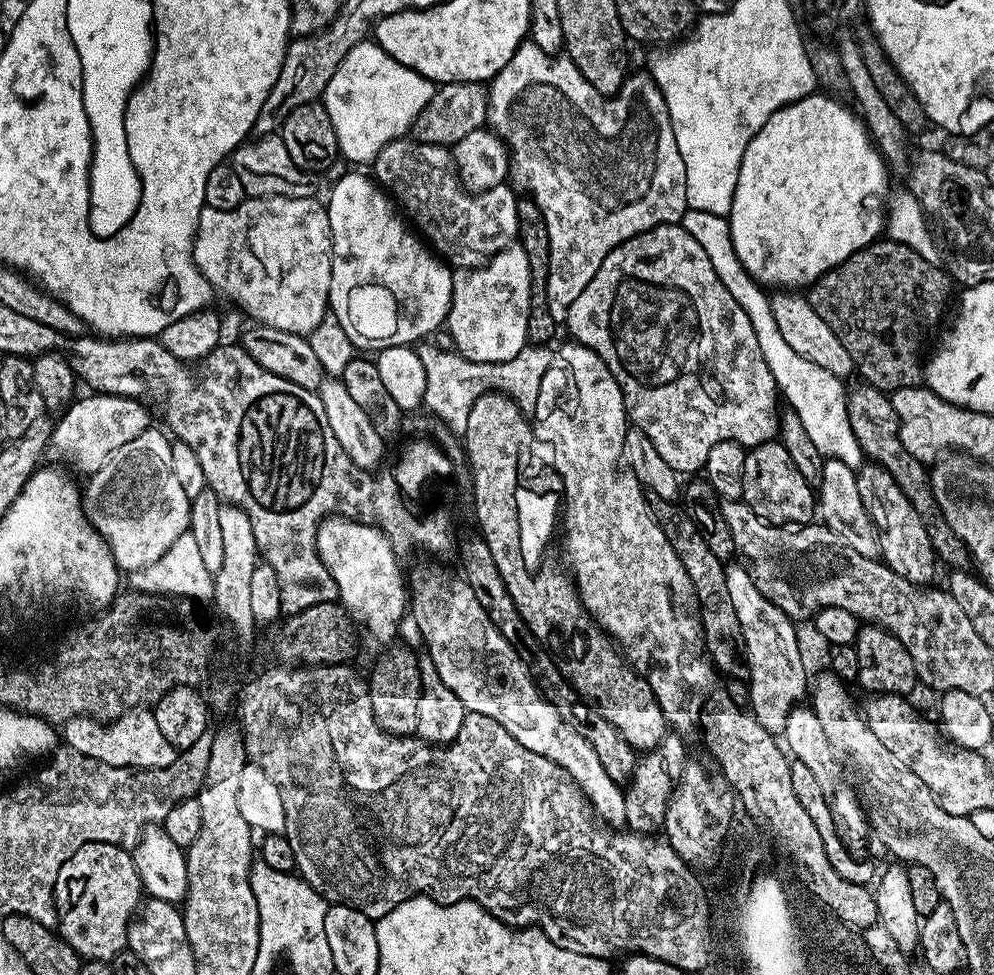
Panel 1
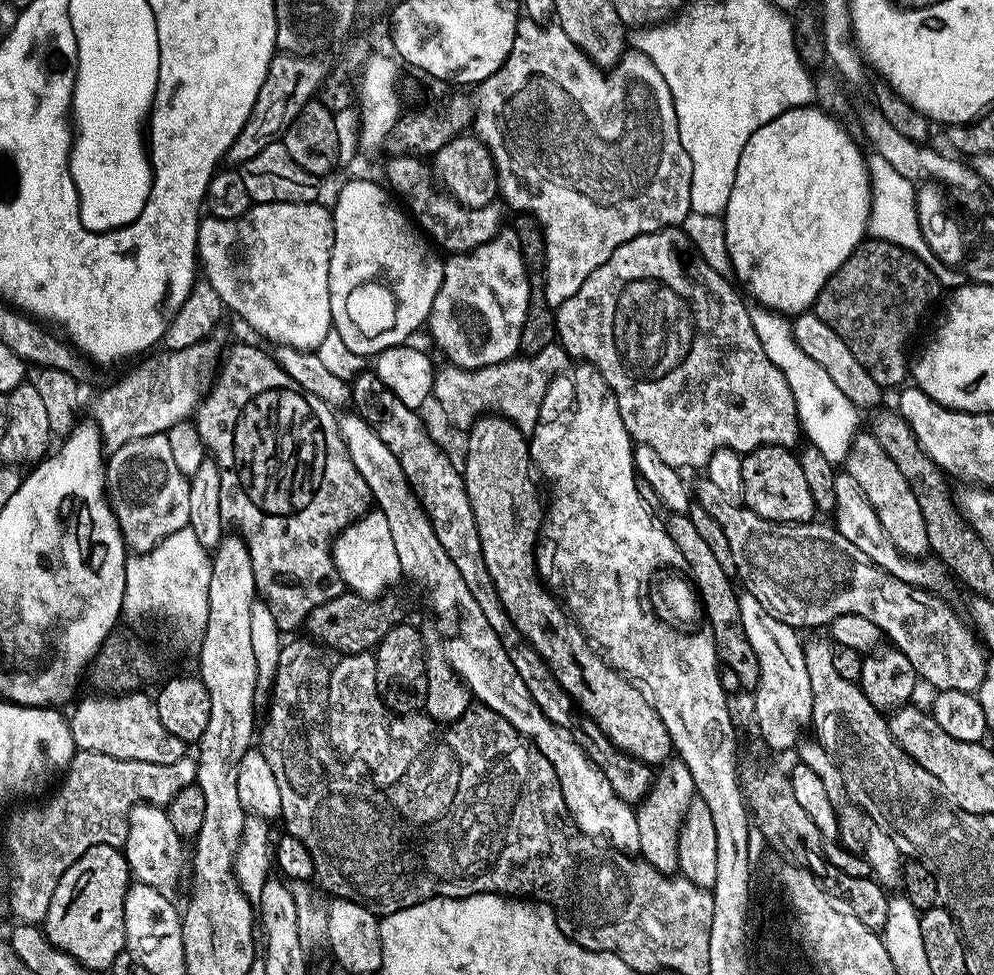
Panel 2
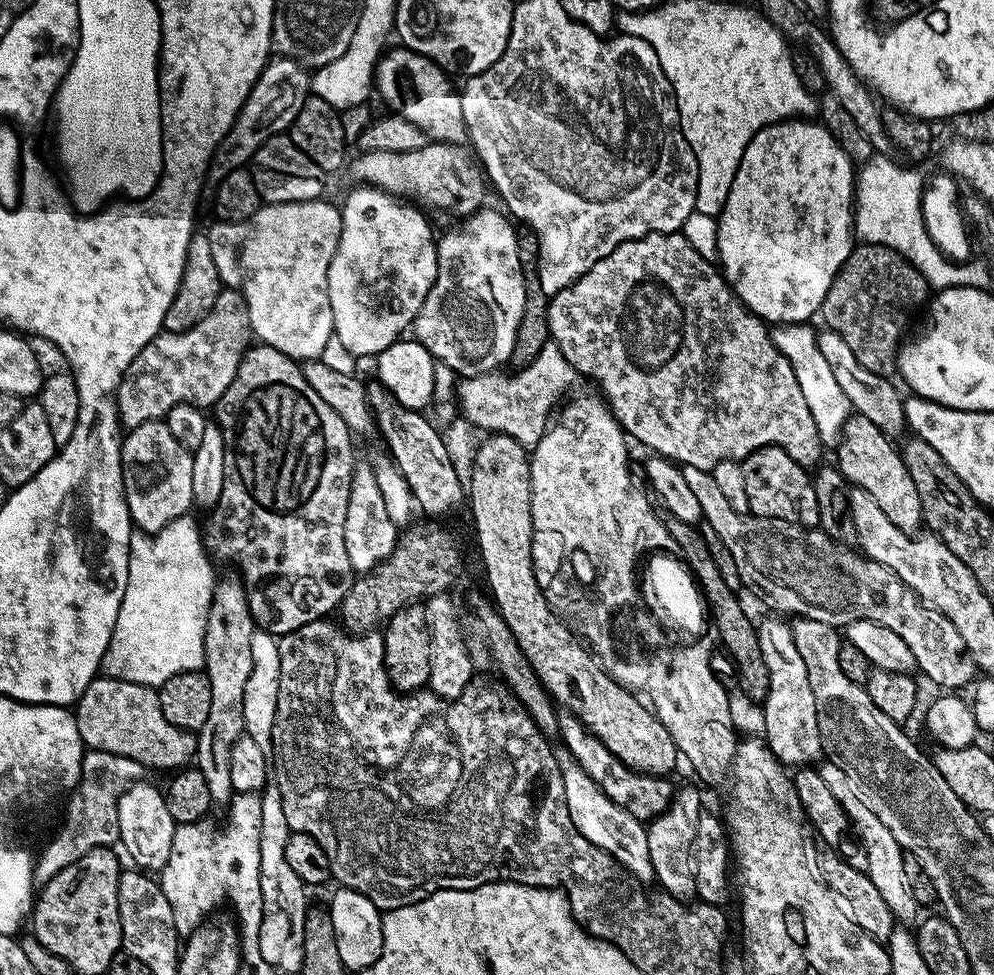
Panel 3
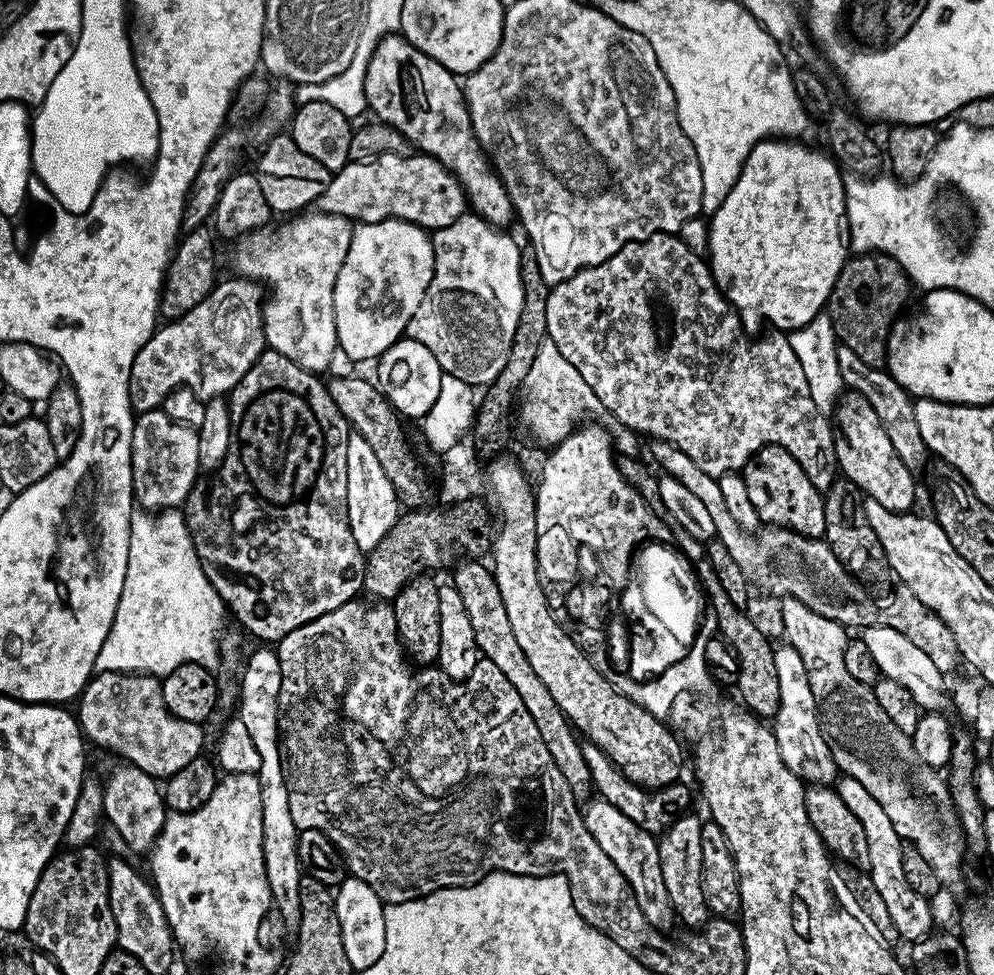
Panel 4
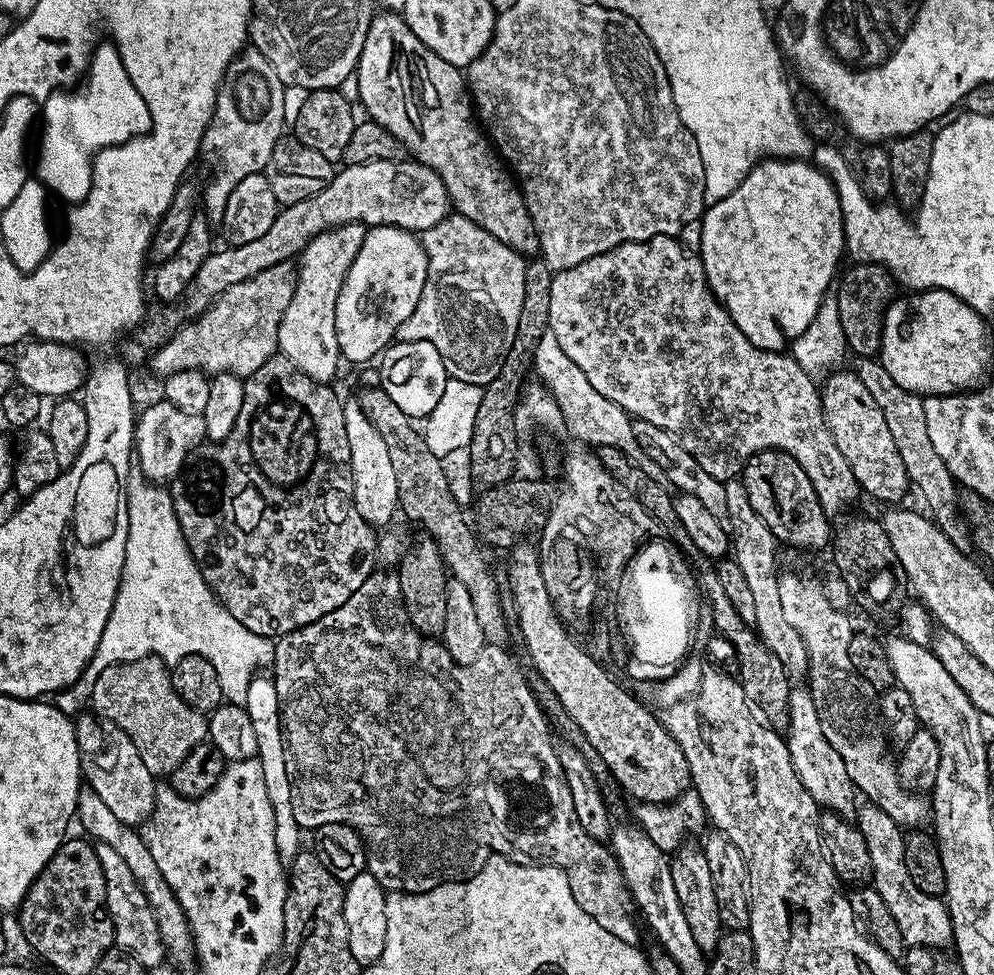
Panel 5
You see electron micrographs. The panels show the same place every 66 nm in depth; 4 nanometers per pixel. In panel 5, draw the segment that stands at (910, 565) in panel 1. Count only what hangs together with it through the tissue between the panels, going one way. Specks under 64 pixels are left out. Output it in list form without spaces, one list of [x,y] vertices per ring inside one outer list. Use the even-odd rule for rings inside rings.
[[[844,371],[833,372],[820,388],[820,405],[826,426],[838,450],[842,450],[842,458],[850,462],[850,470],[854,470],[861,493],[868,495],[869,492],[874,499],[885,500],[885,505],[895,505],[910,492],[906,466],[902,466],[898,446],[894,446],[894,438],[886,426],[886,417],[882,415],[878,402],[874,402],[870,390],[866,390],[862,378],[858,378],[855,371]]]

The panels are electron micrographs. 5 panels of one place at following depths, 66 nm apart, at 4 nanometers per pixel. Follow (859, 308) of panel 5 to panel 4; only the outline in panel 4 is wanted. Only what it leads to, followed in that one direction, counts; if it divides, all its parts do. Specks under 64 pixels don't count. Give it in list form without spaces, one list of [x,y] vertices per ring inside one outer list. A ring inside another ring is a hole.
[[[883,252],[856,254],[845,260],[844,269],[838,274],[826,305],[827,315],[832,317],[837,341],[843,347],[854,350],[854,354],[862,358],[862,362],[873,366],[883,365],[886,360],[888,335],[892,332],[894,321],[901,315],[900,307],[908,300],[908,288],[910,289],[910,281],[900,261],[885,256]]]

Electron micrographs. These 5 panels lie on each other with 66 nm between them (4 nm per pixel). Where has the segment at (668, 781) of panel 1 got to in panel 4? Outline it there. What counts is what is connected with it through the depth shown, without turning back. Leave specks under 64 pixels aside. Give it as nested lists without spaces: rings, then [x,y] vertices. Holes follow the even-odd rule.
[[[693,814],[679,816],[659,837],[662,878],[666,881],[666,892],[670,894],[675,919],[688,928],[703,929],[710,919],[706,906],[706,894],[702,890],[704,867],[702,866],[702,830],[704,824]]]

